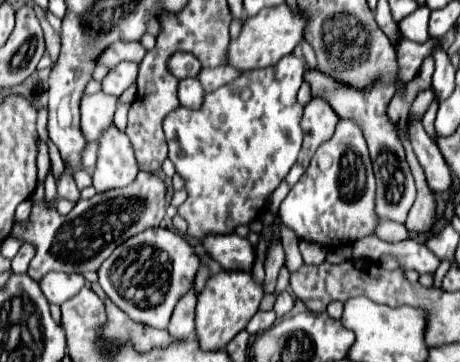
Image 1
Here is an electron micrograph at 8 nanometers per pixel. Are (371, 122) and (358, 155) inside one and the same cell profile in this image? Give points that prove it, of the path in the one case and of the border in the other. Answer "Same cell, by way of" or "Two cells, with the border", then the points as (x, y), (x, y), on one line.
Two cells, with the border (341, 119), (349, 118), (355, 120), (364, 131), (376, 181), (373, 203), (375, 203), (375, 213), (379, 221)

